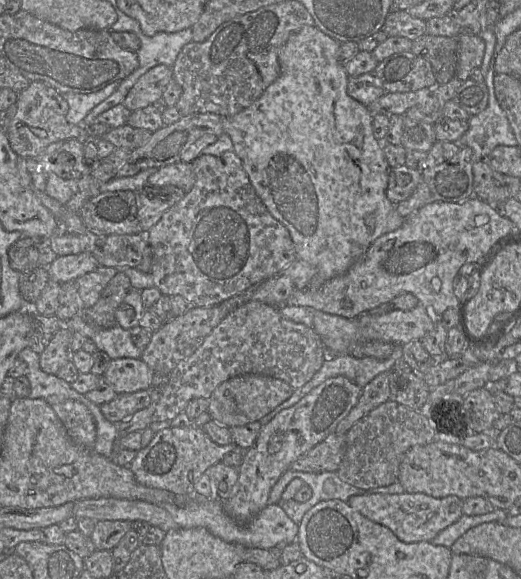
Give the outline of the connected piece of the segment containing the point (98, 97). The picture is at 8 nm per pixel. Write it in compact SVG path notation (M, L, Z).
M114 82L104 89L94 93L73 93L62 94L69 105L66 115L67 121L71 124L82 124L87 114L98 104L103 102L116 91L120 82Z

